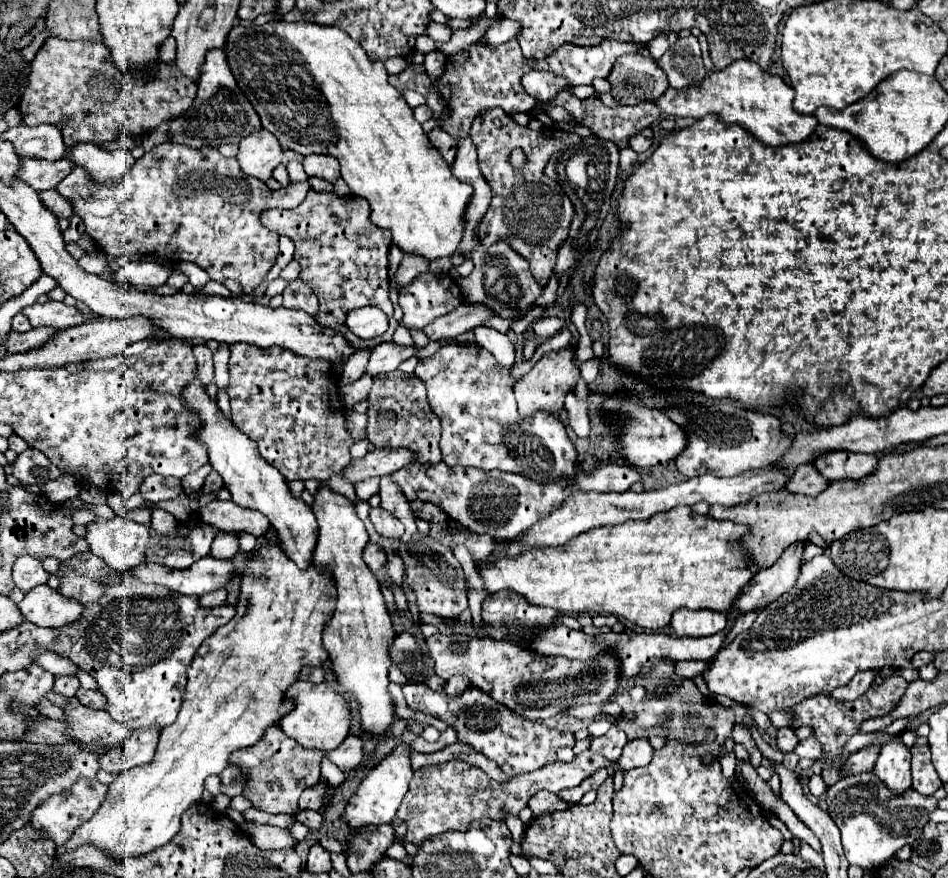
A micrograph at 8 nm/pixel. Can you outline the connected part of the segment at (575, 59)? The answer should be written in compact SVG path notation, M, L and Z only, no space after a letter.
M602 41L596 47L562 45L548 59L540 61L542 71L562 75L570 85L590 85L596 77L608 77L614 61L622 55L634 55L648 45L630 45L620 41Z

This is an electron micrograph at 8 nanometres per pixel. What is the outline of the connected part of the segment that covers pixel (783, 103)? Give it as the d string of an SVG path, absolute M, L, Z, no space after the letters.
M742 59L734 61L722 71L712 71L698 85L690 85L684 89L670 87L656 101L656 105L660 107L662 115L674 117L700 119L706 113L714 113L720 121L728 125L736 123L744 127L748 133L752 133L758 141L766 145L790 145L808 139L818 125L814 115L796 113L792 109L792 99L794 89L790 85L786 85L780 77L762 71L758 65Z

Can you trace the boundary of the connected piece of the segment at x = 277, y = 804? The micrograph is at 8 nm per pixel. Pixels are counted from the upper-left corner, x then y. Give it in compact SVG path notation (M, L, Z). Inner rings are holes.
M274 723L266 729L264 737L256 745L236 751L230 757L230 763L250 773L250 785L246 785L246 789L242 791L244 799L252 801L256 809L262 809L266 813L292 815L298 811L298 797L302 795L302 791L320 781L322 757L324 753L318 753L314 749L302 749L302 745L288 739L282 729L278 729L278 723Z

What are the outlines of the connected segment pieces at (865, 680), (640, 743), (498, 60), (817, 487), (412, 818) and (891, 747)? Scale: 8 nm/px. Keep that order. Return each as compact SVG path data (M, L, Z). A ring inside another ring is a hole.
M870 671L858 673L848 685L834 689L830 693L830 697L834 697L836 701L854 701L854 699L858 699L860 695L864 695L868 691L872 681L874 681L874 673L870 673Z
M632 739L626 743L626 749L622 751L618 765L622 771L630 771L634 767L644 767L652 761L652 747L648 743L648 739Z
M510 39L502 43L500 47L486 47L486 45L476 43L474 53L464 51L464 53L456 53L448 57L444 75L438 81L430 81L422 65L410 65L400 75L390 75L388 81L398 91L412 89L420 95L428 95L428 91L436 91L446 101L446 107L450 111L450 117L440 127L458 141L462 137L468 137L474 117L486 109L502 107L510 115L520 113L520 111L528 113L536 105L536 99L532 99L522 89L520 79L522 79L522 73L528 73L530 69L534 69L534 63L522 57L522 51L518 49L518 41Z
M800 465L796 473L786 483L786 491L790 493L802 493L802 495L818 495L822 493L830 481L818 473L814 465Z
M584 751L584 753L576 755L572 763L554 761L538 771L532 771L532 773L526 773L520 777L512 777L508 783L498 783L498 781L490 779L486 773L482 773L480 769L476 769L468 763L462 763L462 761L450 761L450 763L442 763L442 765L434 765L434 767L424 767L414 773L414 777L410 781L410 789L408 789L406 797L402 799L402 805L400 805L398 815L392 825L406 821L408 833L402 837L402 841L410 841L410 843L418 845L424 839L444 833L444 831L466 831L472 821L482 819L482 817L500 819L502 809L518 815L518 811L528 805L528 799L536 791L548 789L552 793L558 793L566 787L576 787L586 777L596 773L598 769L602 769L602 767L608 769L610 765L612 763L606 757L602 757L594 751Z
M892 737L882 745L874 773L896 797L902 797L912 787L910 749L900 741L900 737Z

